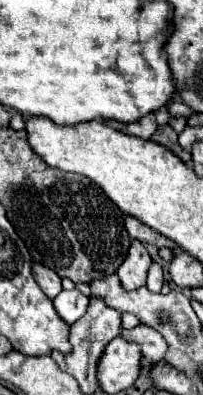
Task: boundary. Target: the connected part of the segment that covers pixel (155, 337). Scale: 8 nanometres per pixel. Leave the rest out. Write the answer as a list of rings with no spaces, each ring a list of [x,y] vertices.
[[[136,326],[134,330],[122,330],[122,336],[136,342],[142,348],[144,358],[148,358],[152,362],[164,360],[168,344],[158,330],[154,330],[150,326]]]

